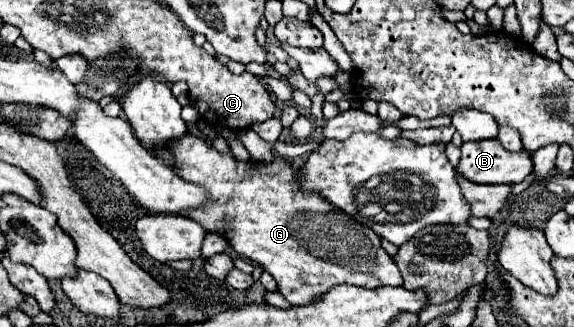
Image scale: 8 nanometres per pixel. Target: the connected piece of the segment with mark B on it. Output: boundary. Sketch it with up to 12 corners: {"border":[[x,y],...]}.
{"border":[[498,139],[466,141],[456,173],[474,183],[520,183],[532,155]]}

